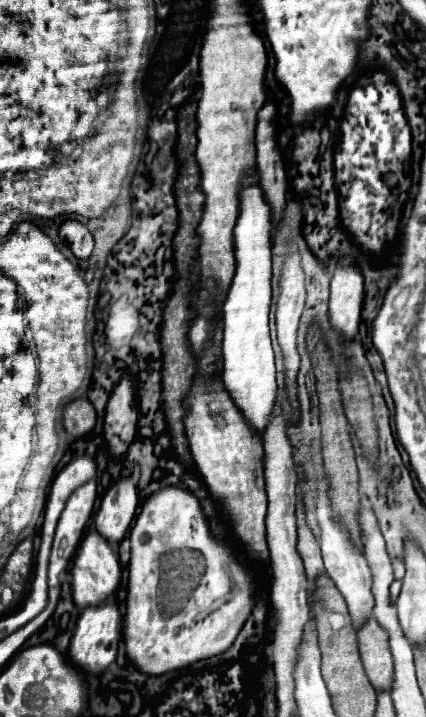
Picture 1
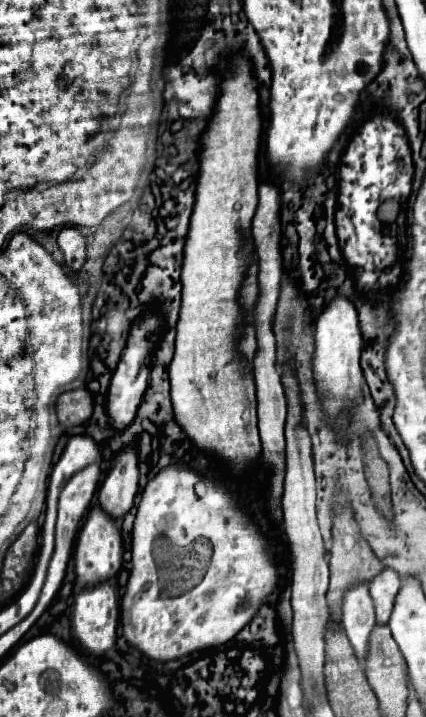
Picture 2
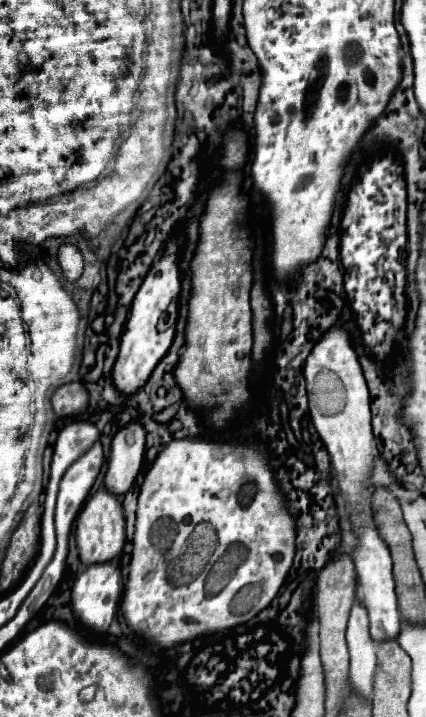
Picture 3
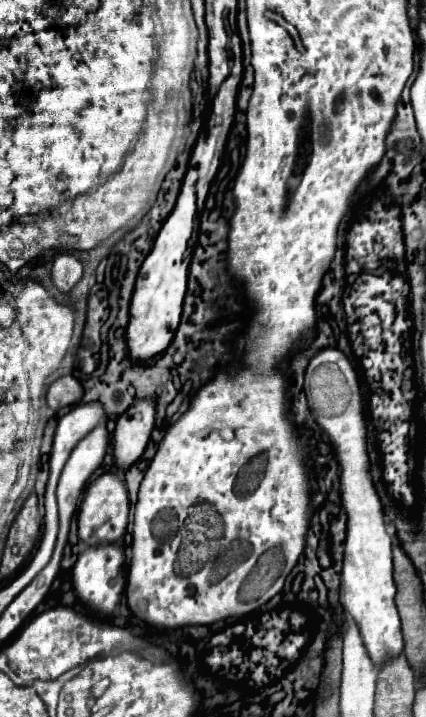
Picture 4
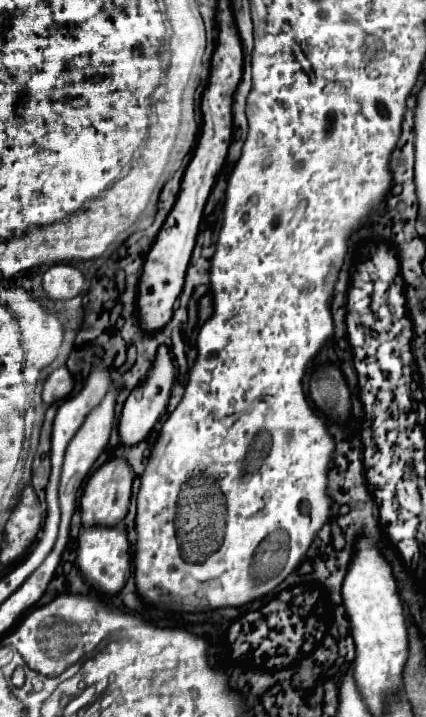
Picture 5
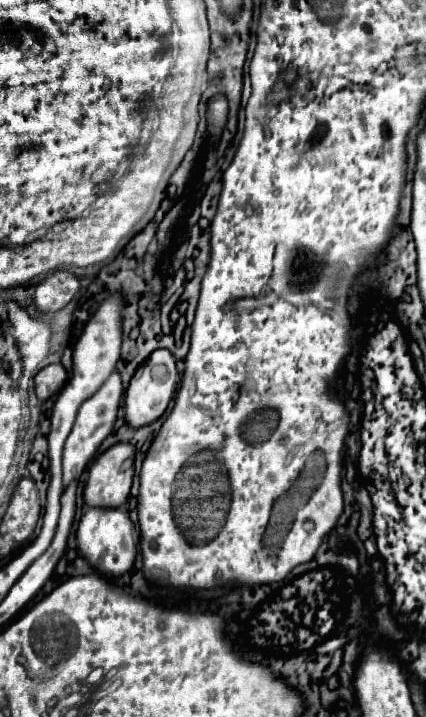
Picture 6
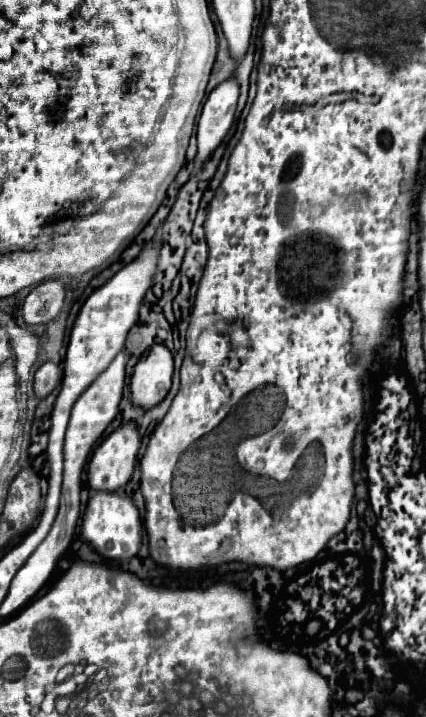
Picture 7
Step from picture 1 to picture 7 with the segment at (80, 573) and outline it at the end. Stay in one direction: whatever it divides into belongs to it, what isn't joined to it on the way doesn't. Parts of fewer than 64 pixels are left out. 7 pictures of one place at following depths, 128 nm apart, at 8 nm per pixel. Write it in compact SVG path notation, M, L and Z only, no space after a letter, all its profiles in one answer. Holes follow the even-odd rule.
M136 422L118 426L94 450L88 464L88 484L94 490L118 490L132 478L140 448L140 428Z

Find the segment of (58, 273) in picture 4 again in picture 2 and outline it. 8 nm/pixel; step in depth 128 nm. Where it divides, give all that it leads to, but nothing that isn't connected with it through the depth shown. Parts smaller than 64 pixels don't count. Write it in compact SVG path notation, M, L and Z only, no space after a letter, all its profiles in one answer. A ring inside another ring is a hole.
M64 228L58 236L58 246L64 254L66 266L72 270L80 270L86 262L86 242L82 234L74 228Z

